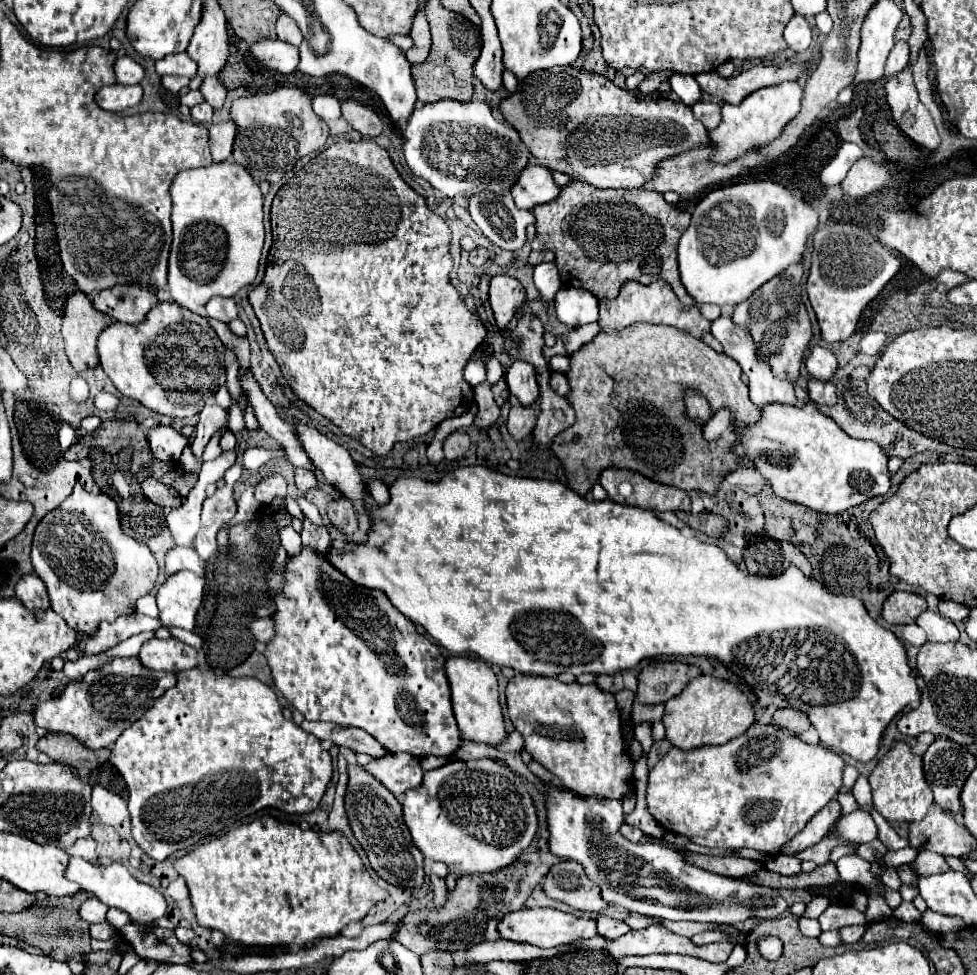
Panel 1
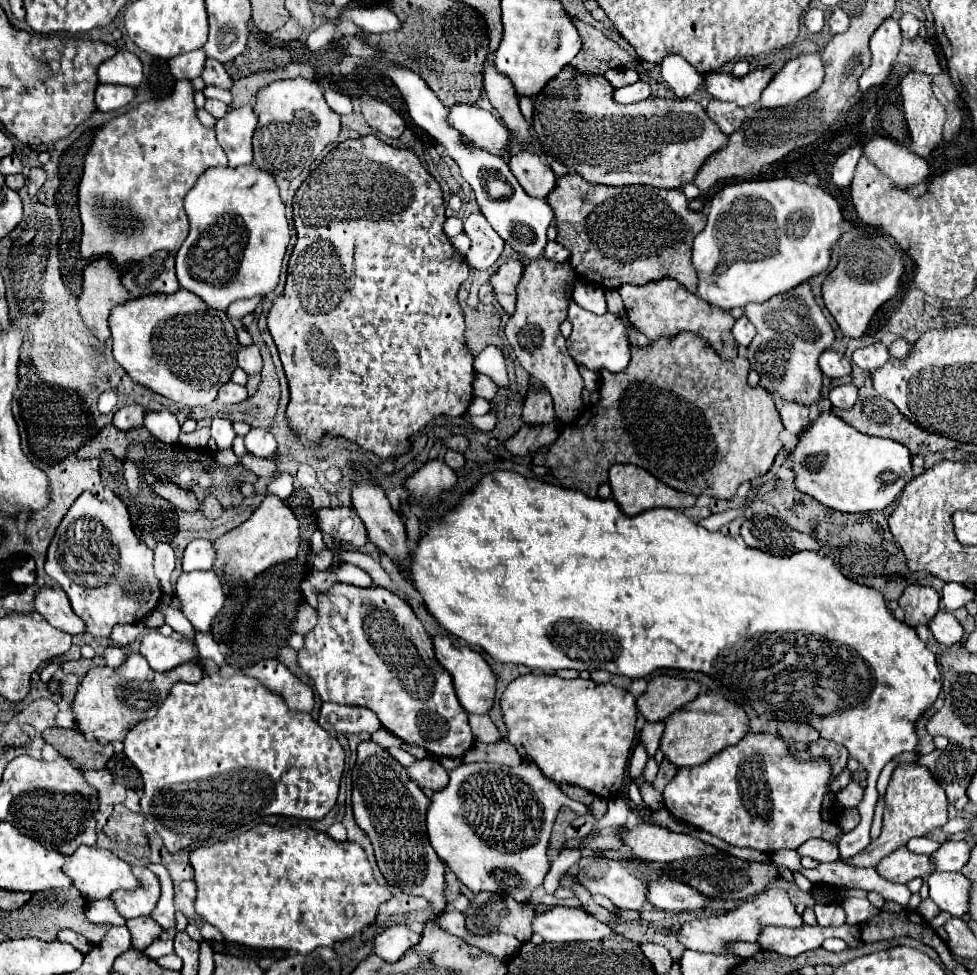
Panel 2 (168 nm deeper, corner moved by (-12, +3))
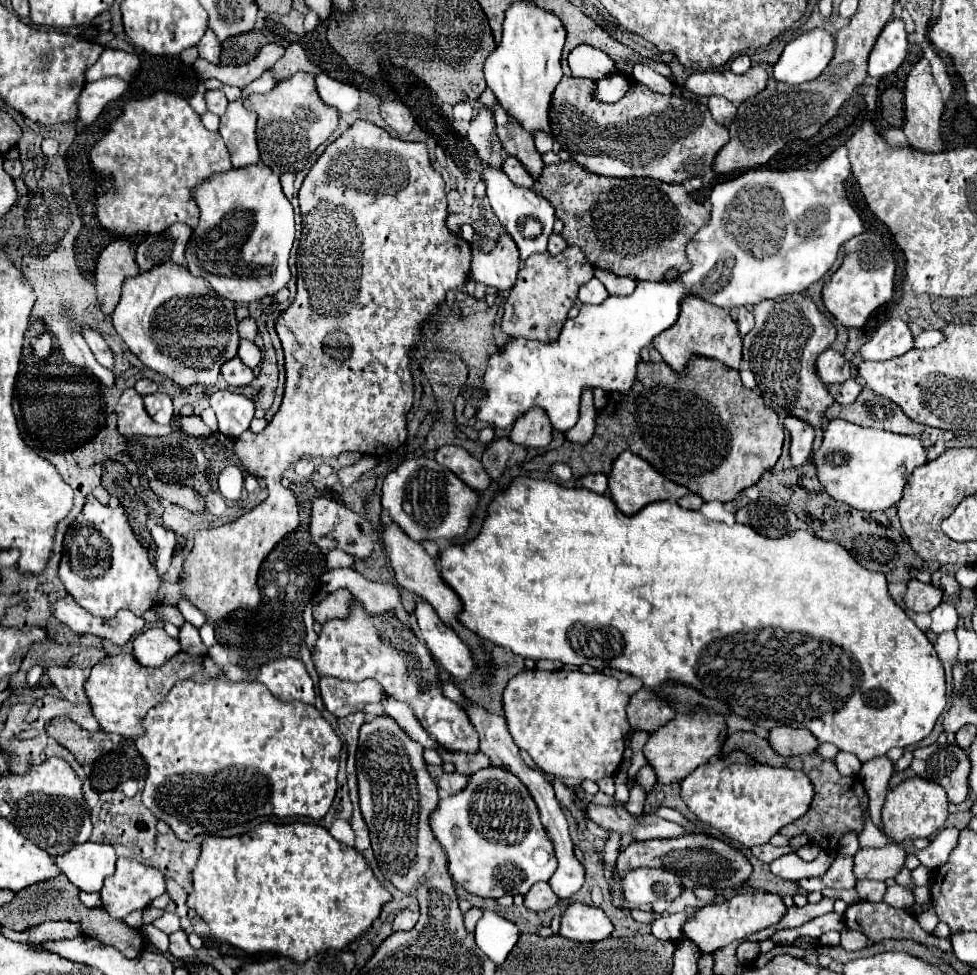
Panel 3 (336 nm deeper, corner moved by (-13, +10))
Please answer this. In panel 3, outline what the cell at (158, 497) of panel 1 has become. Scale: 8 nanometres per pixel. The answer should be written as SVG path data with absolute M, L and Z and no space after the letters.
M154 481L154 489L152 489L160 499L166 499L174 505L180 505L182 509L194 511L194 513L202 513L204 511L204 497L198 495L194 489L190 487L180 487L180 485L164 485L160 481Z

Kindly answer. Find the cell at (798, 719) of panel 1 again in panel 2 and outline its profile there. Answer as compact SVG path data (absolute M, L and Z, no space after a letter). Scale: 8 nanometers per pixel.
M779 722L779 734L789 742L813 742L819 738L819 732L805 722Z

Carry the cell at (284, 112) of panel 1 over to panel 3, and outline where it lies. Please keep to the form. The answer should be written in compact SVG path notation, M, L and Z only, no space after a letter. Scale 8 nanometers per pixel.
M296 73L280 81L270 93L250 95L244 101L244 107L258 115L258 149L264 155L268 153L268 167L276 175L286 171L298 173L304 169L316 147L322 145L338 125L338 111L334 107L326 107L326 103L318 97L312 73Z

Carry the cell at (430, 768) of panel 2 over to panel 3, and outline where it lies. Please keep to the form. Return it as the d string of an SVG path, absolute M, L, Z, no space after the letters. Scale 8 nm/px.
M442 773L438 779L438 791L440 791L440 799L446 799L450 795L456 795L458 791L462 791L468 783L466 775L460 773Z

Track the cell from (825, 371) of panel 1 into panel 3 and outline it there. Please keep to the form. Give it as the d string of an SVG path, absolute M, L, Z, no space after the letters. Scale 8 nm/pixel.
M824 351L816 361L818 377L824 385L840 385L850 379L850 365L838 351Z

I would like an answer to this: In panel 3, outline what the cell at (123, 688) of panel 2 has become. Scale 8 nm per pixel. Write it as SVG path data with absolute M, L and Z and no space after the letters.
M184 651L176 653L166 665L158 669L146 669L134 661L130 653L120 655L108 655L100 663L96 663L90 671L90 677L86 681L86 693L90 697L90 705L94 711L94 717L98 719L100 727L106 733L120 733L124 737L140 737L144 733L142 719L146 717L148 709L164 701L168 691L182 679L200 681L204 671L204 659L192 657Z

